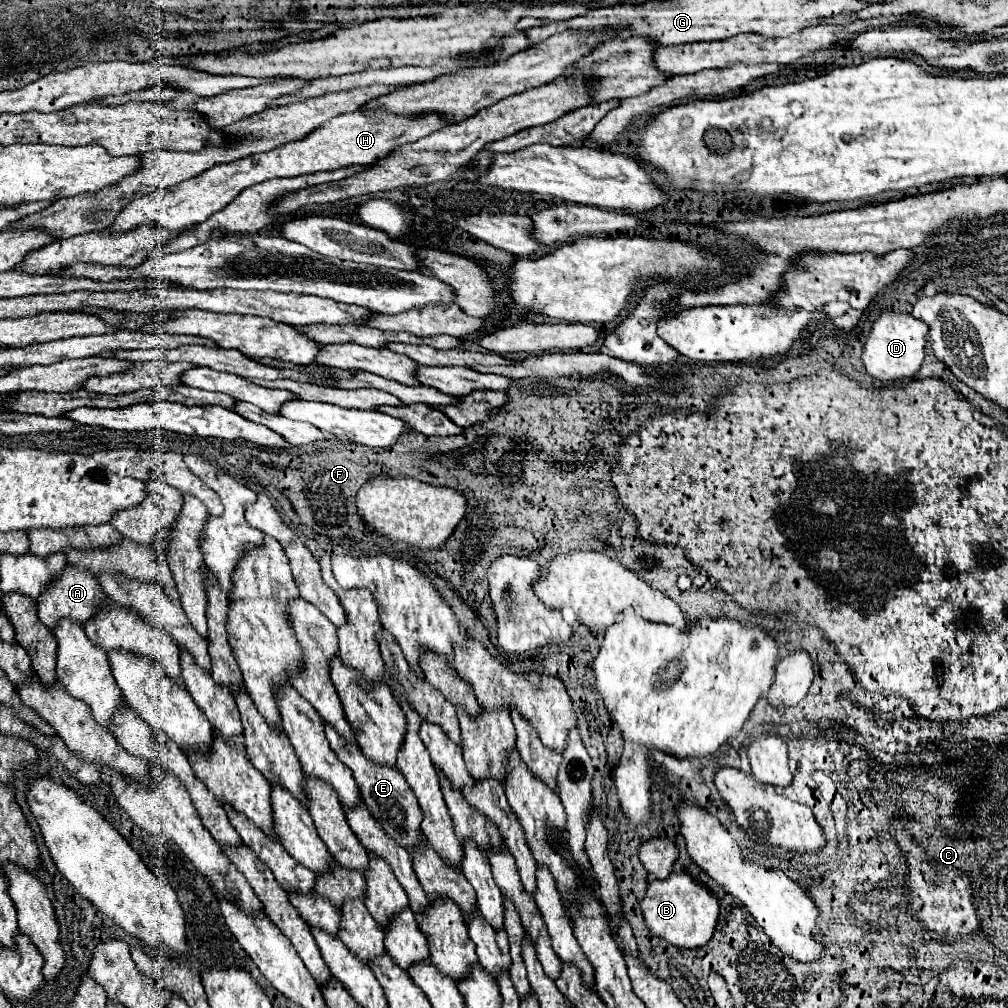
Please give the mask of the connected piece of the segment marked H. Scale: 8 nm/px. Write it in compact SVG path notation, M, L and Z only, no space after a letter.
M386 111L346 113L316 127L302 141L292 141L288 145L280 145L266 153L256 153L240 161L216 165L204 171L202 175L182 181L180 185L174 185L172 189L160 189L160 191L148 193L146 197L138 197L128 207L122 209L122 213L116 217L116 221L108 229L114 233L130 231L150 221L156 221L170 231L188 229L200 221L206 221L212 213L224 209L236 195L240 195L244 189L256 183L276 179L276 177L296 177L296 175L318 173L318 171L334 171L334 169L352 167L352 165L370 165L378 161L380 157L388 155L394 147L404 143L414 143L420 137L426 137L428 133L434 133L436 129L444 125L446 123L438 115L396 117L394 113L386 113Z

